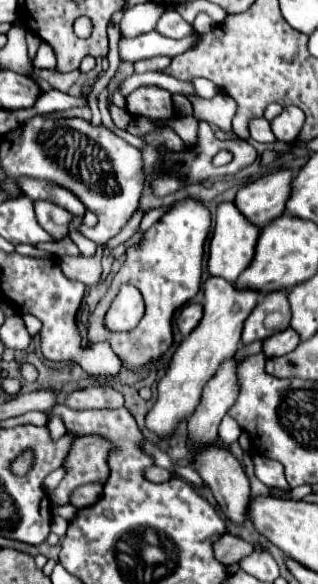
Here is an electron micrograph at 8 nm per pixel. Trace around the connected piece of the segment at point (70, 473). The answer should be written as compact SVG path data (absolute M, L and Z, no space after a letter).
M89 435L75 439L63 463L65 477L51 495L51 499L57 503L69 503L69 495L75 487L91 481L105 483L109 477L109 465L107 465L109 451L111 445L101 437Z

